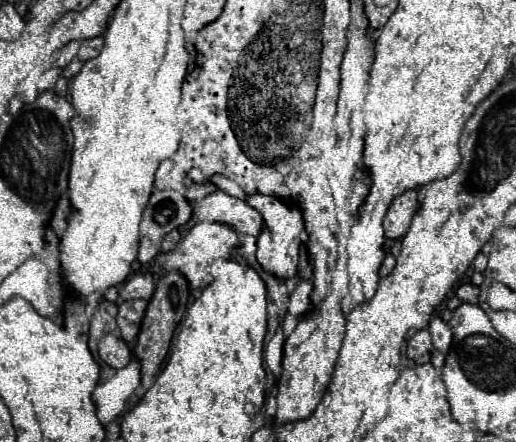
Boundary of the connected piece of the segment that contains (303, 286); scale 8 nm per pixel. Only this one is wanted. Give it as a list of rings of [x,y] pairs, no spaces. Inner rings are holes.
[[[300,278],[300,280],[298,280],[298,286],[296,286],[294,292],[290,294],[290,300],[288,300],[286,310],[288,310],[292,316],[296,316],[296,318],[302,316],[306,310],[312,308],[312,304],[310,304],[310,292],[312,292],[312,282]]]

